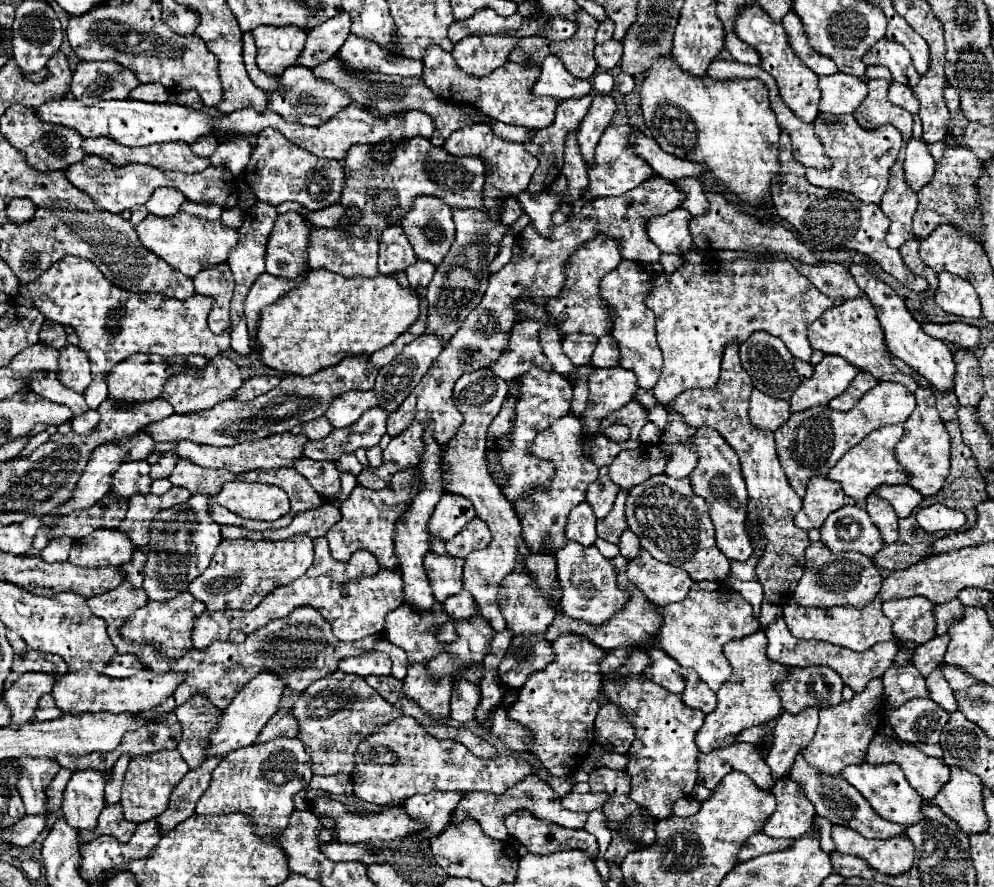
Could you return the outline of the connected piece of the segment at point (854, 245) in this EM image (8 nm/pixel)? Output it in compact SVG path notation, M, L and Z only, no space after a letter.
M780 131L780 153L778 153L780 171L776 183L772 183L770 191L774 197L774 207L780 217L784 217L800 235L802 243L812 251L834 251L834 249L852 249L872 257L886 273L906 285L910 291L924 293L928 291L926 279L914 275L902 261L898 249L890 249L886 245L888 219L878 205L866 205L854 195L844 191L826 191L814 187L806 181L806 167L798 165L792 157L792 145L786 131Z

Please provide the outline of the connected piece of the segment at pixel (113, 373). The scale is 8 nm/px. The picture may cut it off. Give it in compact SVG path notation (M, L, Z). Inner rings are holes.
M146 353L130 355L108 371L108 397L130 403L156 399L162 393L162 383L166 383L170 375L174 375L174 371L166 359Z

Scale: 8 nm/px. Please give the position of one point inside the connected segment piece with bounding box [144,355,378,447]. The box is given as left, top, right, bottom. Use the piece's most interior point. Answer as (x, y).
(296, 400)

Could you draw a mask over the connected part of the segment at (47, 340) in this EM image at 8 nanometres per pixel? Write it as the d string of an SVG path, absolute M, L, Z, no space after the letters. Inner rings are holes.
M50 319L44 321L42 331L40 331L40 343L54 347L54 349L62 349L66 345L66 331L60 323L54 323Z

